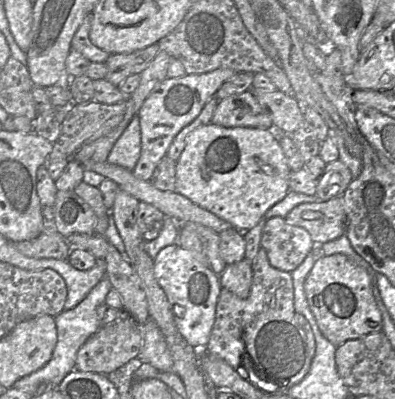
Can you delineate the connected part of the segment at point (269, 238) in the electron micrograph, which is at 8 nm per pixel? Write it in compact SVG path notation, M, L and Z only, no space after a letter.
M282 217L268 219L262 230L260 247L265 250L270 265L281 271L293 272L313 246L305 229L287 224Z

